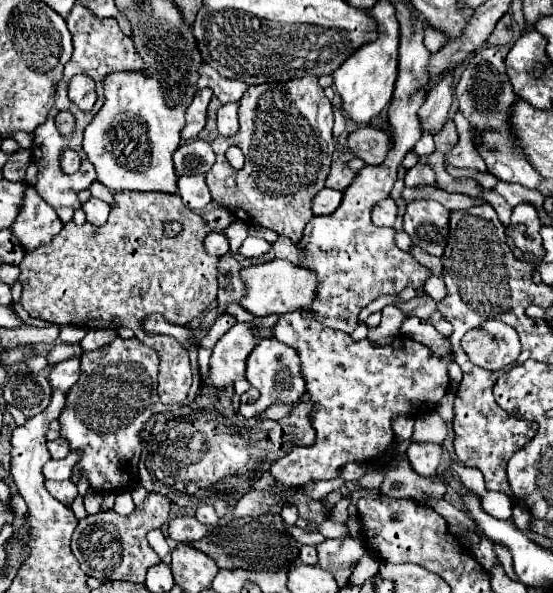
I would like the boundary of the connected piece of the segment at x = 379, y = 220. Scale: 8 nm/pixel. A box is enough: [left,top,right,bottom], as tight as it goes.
[373,198,397,226]

